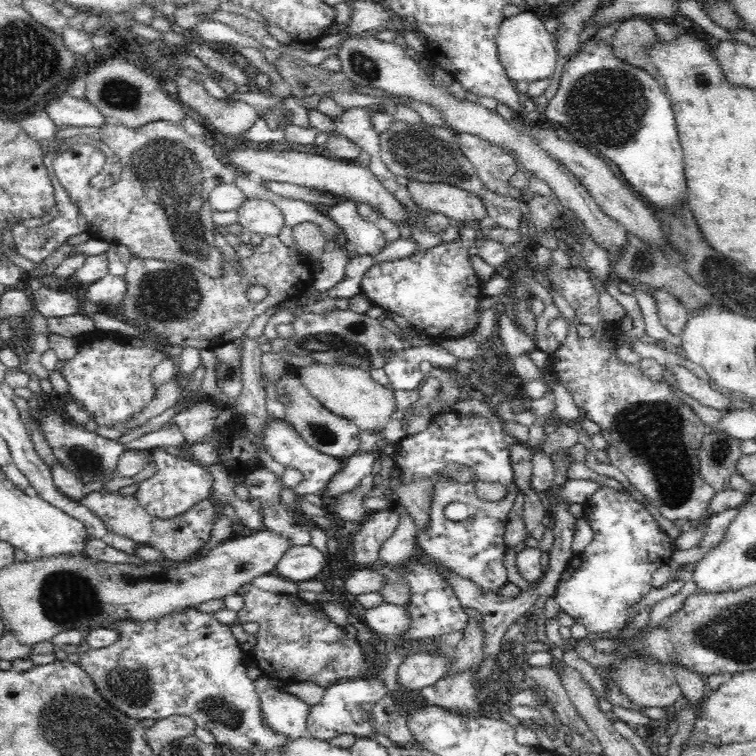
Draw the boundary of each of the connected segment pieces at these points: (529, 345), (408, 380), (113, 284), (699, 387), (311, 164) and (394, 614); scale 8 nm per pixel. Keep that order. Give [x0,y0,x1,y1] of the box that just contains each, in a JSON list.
[[495,313,538,358],[383,344,457,390],[81,273,126,306],[664,363,736,412],[228,142,412,226],[362,603,410,637]]

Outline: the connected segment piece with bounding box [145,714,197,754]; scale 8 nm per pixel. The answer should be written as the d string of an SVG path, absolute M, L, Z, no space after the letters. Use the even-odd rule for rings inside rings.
M176 714L148 725L145 730L146 742L154 754L161 754L161 750L173 740L194 734L196 727L190 717Z

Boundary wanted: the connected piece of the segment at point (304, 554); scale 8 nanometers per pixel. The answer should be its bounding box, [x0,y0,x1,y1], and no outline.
[273,544,326,582]

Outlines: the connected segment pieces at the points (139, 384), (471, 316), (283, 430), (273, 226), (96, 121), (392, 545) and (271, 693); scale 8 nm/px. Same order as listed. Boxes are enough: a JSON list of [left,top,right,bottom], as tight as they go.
[[61,336,165,427],[367,224,482,338],[257,416,344,497],[237,199,284,237],[46,94,108,128],[379,502,418,566],[254,675,311,738]]

